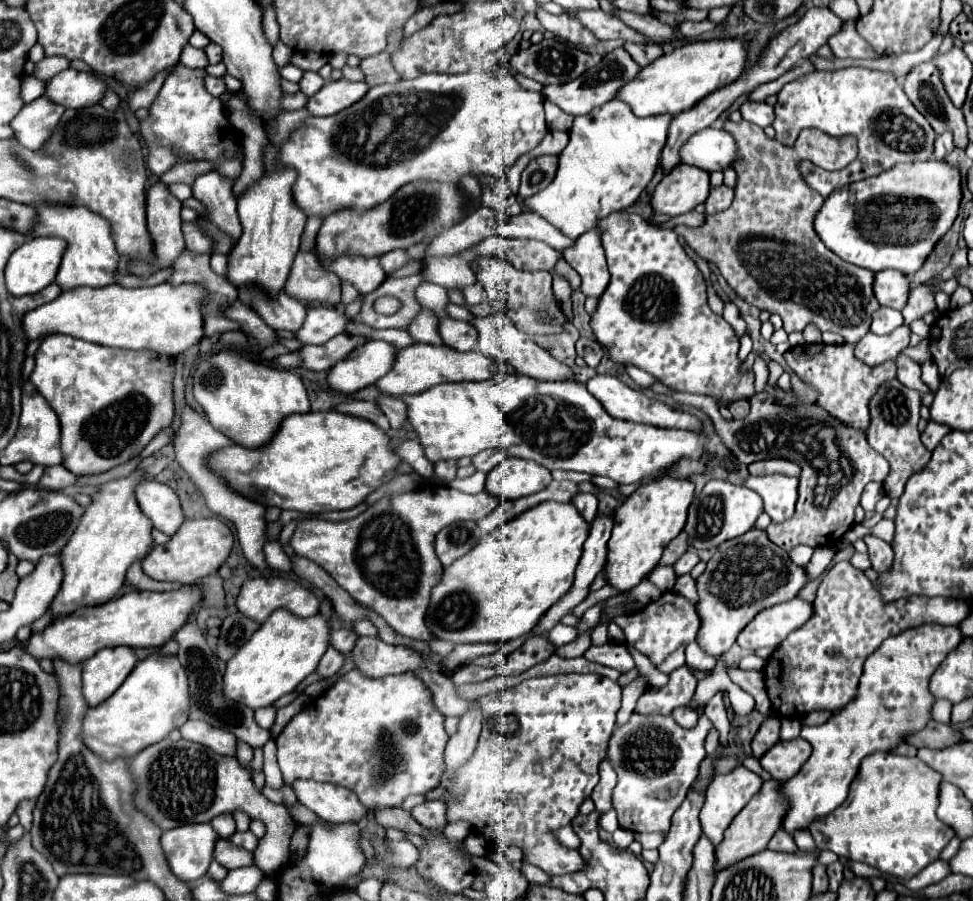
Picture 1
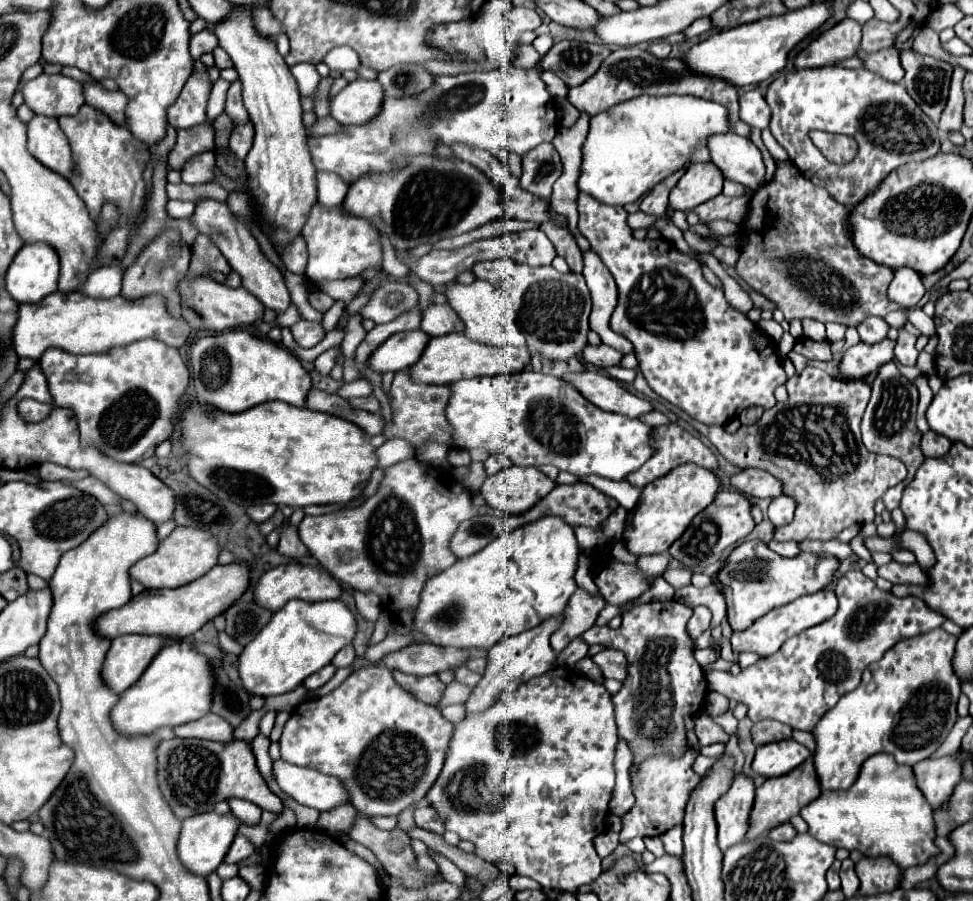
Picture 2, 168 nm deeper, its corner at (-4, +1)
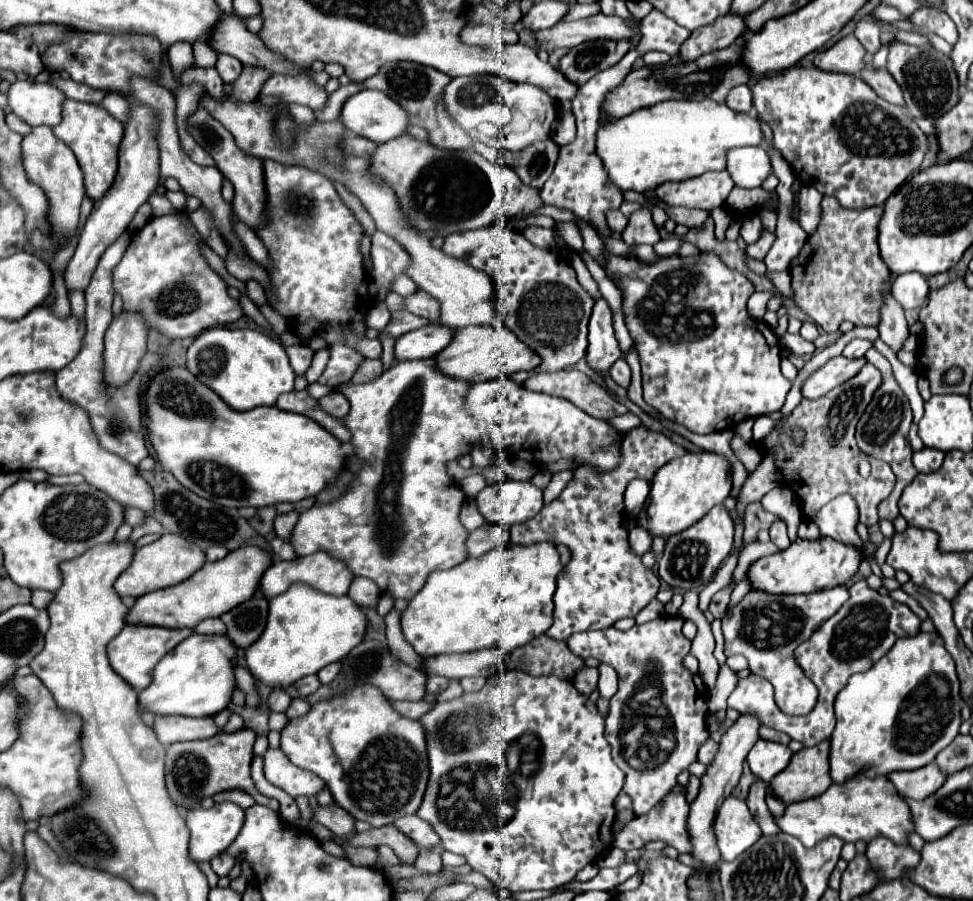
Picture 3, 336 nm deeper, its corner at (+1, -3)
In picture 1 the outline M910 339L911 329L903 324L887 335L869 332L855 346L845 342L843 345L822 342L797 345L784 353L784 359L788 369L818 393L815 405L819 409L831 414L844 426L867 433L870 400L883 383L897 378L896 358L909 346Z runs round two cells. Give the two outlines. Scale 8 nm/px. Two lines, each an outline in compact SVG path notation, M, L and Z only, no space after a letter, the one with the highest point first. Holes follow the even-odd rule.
M906 324L900 325L887 335L869 332L855 345L855 358L872 366L890 359L896 360L897 355L909 346L910 339L911 329Z
M845 342L843 345L806 343L791 347L784 353L784 359L788 369L818 393L815 405L819 409L831 414L831 417L844 426L867 433L870 424L870 400L883 383L897 378L897 363L895 359L890 359L879 365L866 365L855 358L854 349L855 346Z

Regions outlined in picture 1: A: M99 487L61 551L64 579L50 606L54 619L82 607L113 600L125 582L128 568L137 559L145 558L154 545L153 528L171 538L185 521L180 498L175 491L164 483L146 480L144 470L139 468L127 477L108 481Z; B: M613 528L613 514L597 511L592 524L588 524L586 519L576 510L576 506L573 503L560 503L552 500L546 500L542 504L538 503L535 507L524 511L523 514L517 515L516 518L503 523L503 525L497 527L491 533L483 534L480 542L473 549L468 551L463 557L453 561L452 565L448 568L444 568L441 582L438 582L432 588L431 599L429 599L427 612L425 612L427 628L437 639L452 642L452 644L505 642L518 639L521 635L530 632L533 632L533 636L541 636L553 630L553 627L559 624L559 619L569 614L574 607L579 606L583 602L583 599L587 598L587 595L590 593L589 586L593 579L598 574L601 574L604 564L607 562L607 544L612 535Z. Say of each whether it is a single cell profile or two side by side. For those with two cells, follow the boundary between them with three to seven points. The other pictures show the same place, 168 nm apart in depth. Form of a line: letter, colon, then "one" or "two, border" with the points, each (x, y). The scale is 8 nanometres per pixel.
A: two, border (145, 480), (135, 488), (134, 494), (140, 510), (149, 519), (153, 527)
B: two, border (591, 524), (583, 542), (582, 554), (577, 562), (571, 586), (539, 620), (533, 631)

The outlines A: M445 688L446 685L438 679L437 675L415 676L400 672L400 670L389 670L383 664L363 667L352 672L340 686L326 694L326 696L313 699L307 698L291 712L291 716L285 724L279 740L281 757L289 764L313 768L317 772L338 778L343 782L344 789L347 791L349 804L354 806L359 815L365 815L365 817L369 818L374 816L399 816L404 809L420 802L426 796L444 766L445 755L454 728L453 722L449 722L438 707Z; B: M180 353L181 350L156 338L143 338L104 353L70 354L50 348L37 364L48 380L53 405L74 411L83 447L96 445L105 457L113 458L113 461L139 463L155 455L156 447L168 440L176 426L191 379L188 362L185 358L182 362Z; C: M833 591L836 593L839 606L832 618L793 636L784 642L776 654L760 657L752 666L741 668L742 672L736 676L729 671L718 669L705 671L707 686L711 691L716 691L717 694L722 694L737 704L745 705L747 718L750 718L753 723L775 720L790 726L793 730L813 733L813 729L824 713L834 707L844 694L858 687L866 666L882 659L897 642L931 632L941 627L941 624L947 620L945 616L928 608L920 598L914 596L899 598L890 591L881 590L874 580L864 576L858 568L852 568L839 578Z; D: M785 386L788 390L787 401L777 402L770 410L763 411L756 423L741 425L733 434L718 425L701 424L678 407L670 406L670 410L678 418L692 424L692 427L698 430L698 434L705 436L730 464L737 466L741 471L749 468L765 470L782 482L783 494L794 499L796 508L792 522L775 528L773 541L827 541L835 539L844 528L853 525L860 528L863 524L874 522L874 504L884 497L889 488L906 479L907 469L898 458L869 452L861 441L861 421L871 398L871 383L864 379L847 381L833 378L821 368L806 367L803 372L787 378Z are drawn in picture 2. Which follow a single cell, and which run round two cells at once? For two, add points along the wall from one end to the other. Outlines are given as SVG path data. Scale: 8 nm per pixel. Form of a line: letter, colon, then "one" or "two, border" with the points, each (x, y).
A: two, border (391, 670), (393, 679), (417, 700), (425, 704), (437, 706)
B: one
C: one
D: one

